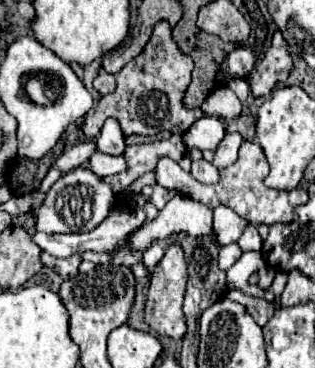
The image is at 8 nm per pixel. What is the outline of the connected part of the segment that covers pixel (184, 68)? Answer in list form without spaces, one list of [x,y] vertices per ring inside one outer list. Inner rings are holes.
[[[158,21],[144,51],[116,75],[116,91],[104,95],[96,109],[92,109],[84,117],[84,135],[96,137],[108,117],[118,119],[124,135],[156,135],[160,131],[184,135],[192,127],[192,123],[204,115],[200,109],[184,107],[182,101],[190,85],[192,69],[194,61],[190,55],[182,53],[172,39],[172,27],[166,21]]]

